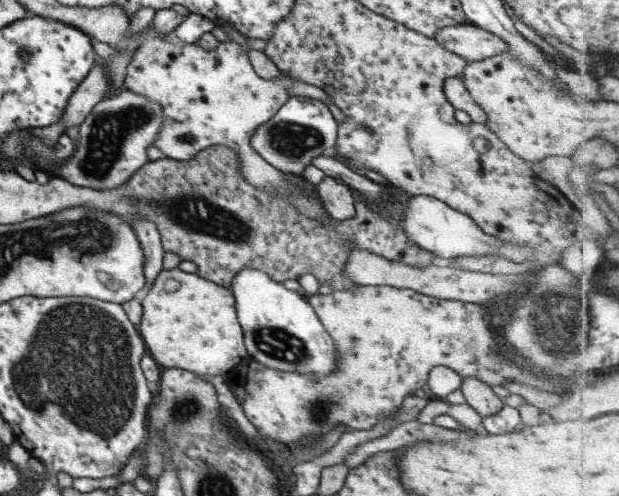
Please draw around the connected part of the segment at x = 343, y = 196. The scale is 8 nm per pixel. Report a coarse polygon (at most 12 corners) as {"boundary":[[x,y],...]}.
{"boundary":[[325,176],[315,186],[327,213],[355,215],[353,192]]}

